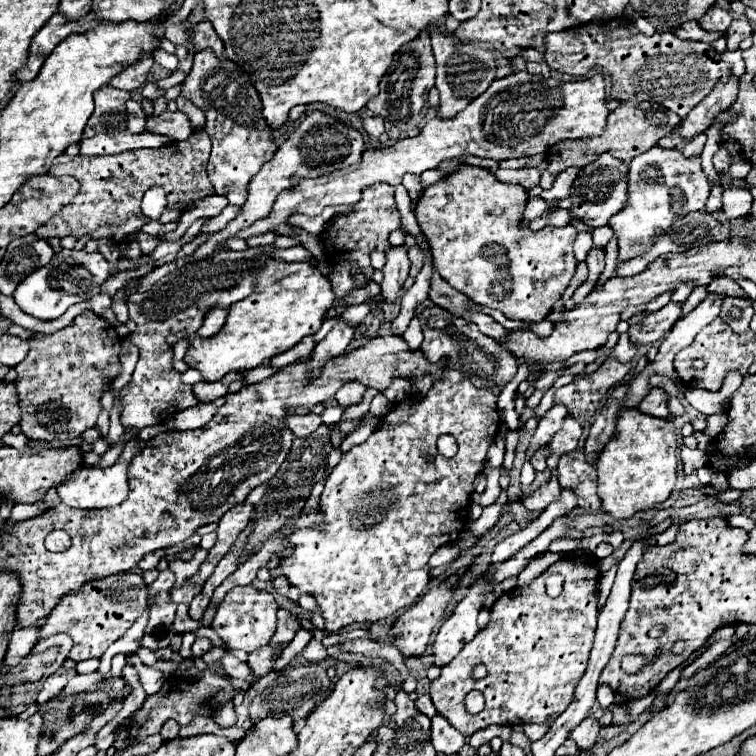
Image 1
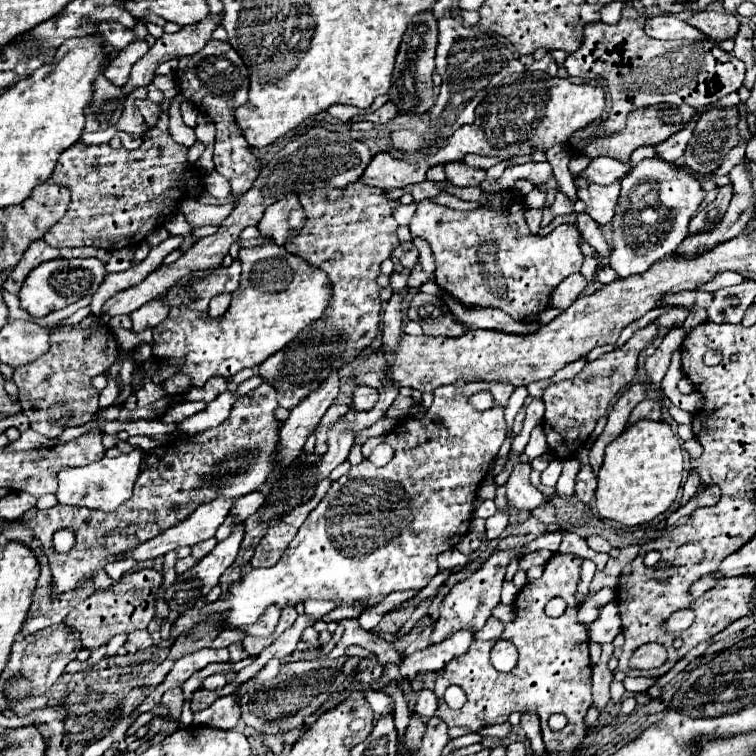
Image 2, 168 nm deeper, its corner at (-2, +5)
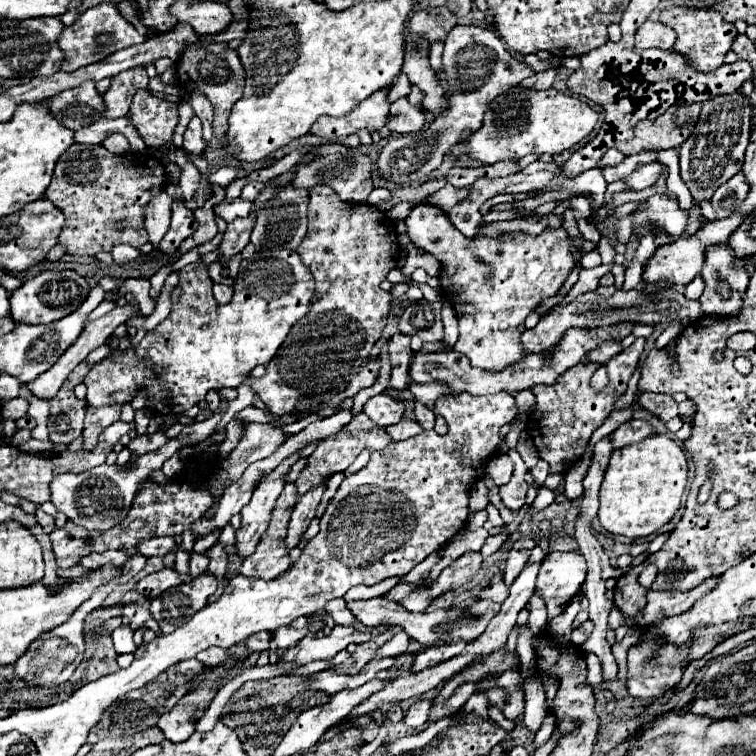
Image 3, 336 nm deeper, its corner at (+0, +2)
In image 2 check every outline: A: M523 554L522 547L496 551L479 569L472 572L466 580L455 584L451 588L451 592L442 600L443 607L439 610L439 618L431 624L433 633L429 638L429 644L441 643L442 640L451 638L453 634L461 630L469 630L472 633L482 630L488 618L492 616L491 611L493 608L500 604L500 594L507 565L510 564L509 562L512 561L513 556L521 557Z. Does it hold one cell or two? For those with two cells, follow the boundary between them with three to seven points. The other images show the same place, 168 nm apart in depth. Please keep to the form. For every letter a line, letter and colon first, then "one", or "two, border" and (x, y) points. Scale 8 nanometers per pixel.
A: one

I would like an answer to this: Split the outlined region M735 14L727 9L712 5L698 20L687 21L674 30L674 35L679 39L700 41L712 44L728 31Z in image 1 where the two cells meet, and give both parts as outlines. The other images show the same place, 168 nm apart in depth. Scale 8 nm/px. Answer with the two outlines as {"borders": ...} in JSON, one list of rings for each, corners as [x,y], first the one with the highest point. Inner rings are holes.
{"borders":[[[[712,5],[706,13],[698,19],[699,26],[706,31],[726,32],[730,28],[735,14],[727,9],[721,9],[717,5]]],[[[691,20],[677,27],[674,30],[674,35],[679,37],[679,39],[712,44],[719,37],[723,37],[724,32],[703,30],[703,27],[699,26],[698,20]]]]}

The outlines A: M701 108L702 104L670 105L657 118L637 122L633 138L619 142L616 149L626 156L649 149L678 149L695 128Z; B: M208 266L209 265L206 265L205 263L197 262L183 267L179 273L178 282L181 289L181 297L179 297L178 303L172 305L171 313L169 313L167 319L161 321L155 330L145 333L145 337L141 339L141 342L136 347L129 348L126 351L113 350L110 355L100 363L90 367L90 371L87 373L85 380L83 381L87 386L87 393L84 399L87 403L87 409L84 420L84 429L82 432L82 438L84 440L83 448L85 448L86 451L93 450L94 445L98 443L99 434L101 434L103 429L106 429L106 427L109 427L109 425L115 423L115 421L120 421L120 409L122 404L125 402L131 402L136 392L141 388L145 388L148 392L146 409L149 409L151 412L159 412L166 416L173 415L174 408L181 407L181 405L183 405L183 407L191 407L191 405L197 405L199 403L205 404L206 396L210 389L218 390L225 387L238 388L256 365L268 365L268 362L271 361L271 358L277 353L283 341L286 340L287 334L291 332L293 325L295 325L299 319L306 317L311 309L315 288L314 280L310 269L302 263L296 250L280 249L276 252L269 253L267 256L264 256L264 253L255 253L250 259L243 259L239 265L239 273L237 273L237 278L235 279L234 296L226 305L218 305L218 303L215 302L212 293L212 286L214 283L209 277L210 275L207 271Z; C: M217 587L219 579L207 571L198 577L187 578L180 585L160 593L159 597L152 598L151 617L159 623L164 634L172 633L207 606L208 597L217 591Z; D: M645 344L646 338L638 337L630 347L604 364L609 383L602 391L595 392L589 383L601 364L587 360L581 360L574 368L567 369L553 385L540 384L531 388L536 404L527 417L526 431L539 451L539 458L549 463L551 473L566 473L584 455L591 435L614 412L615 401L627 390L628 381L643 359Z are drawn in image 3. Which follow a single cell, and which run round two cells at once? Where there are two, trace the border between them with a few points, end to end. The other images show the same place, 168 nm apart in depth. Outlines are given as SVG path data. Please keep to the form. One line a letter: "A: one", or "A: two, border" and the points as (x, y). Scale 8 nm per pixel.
A: one
B: one
C: one
D: one

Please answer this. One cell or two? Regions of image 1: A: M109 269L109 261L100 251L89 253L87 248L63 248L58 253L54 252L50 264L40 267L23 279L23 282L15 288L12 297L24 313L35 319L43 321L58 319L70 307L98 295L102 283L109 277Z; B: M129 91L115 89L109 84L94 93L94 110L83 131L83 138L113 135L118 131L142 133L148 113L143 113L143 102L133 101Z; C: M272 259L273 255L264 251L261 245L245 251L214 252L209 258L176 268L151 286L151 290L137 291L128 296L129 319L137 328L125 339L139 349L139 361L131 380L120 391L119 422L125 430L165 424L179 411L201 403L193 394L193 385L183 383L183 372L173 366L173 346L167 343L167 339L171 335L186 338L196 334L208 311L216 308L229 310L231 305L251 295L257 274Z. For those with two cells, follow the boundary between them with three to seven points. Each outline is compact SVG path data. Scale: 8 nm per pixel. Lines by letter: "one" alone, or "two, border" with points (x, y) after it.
A: one
B: two, border (130, 97), (125, 103), (125, 113), (127, 115), (126, 129)
C: one

